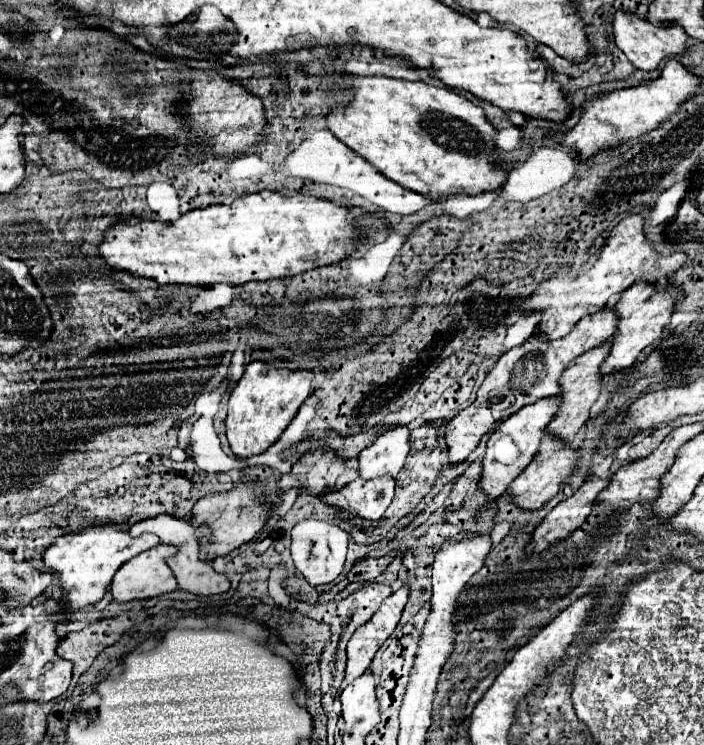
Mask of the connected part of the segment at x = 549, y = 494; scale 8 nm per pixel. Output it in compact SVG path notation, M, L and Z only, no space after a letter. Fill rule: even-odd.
M546 433L542 437L540 449L538 449L536 457L532 459L532 463L508 485L508 493L510 493L512 501L524 511L536 511L536 509L544 507L558 493L560 483L570 481L570 475L574 473L576 463L578 463L578 455L580 455L580 451L562 443L558 437Z

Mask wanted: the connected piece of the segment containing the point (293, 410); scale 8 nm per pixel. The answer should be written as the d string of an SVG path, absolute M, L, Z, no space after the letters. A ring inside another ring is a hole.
M250 363L228 401L226 437L232 453L240 459L248 459L274 445L312 393L312 379L312 371L286 371L274 369L270 363Z

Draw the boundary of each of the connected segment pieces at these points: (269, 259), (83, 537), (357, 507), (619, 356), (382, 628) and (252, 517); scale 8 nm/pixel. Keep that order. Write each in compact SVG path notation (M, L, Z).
M262 191L262 193L254 193L254 195L244 195L240 199L236 199L232 205L212 205L212 207L206 207L206 209L194 209L194 211L188 211L186 215L182 215L178 221L174 223L164 223L164 221L150 221L150 219L140 219L136 223L124 223L124 221L118 221L114 223L112 227L108 227L104 231L104 241L98 245L98 255L104 257L106 265L114 271L126 271L134 277L146 277L146 279L154 279L162 285L204 285L204 287L210 287L210 285L216 285L216 283L228 283L228 285L242 285L242 283L248 283L248 281L268 281L268 279L282 279L282 277L294 277L294 275L300 275L304 271L310 271L310 269L316 269L316 267L324 267L324 265L334 265L334 263L340 263L344 257L350 257L360 239L356 237L356 229L354 225L346 219L348 215L348 209L332 203L332 201L326 201L326 199L316 199L316 197L310 197L310 195L302 195L302 193L294 193L294 195L284 195L284 193L272 193L272 191Z
M108 523L108 525L88 527L74 535L68 533L68 535L58 537L56 543L50 549L46 549L44 565L46 565L46 571L58 575L58 585L62 589L60 603L64 611L74 613L86 605L94 605L102 601L102 597L106 595L112 583L112 575L116 573L116 569L120 569L124 561L130 561L134 555L146 549L152 549L156 545L158 545L158 537L150 533L140 535L138 539L132 539L128 531L120 529L120 525Z
M380 477L372 481L354 479L338 491L324 493L324 501L332 507L348 511L352 517L380 521L394 497L394 479Z
M636 283L630 289L626 289L620 299L614 305L614 311L618 313L618 333L612 335L610 339L610 353L604 359L604 363L600 365L600 375L612 375L624 369L630 369L636 361L636 357L640 355L640 351L648 345L652 345L660 335L662 329L670 323L670 317L674 313L674 305L680 303L684 299L682 291L674 289L674 287L666 287L666 291L660 291L656 285L652 283Z
M408 587L398 589L388 599L384 599L372 619L352 635L352 639L348 641L348 663L344 671L344 683L352 683L356 677L368 671L380 645L394 633L406 599Z
M238 485L236 489L228 493L212 493L202 497L194 509L192 509L192 523L196 527L210 527L210 539L200 537L200 559L216 559L216 557L226 557L240 545L252 541L256 533L264 527L266 519L270 517L270 507L260 503L260 497L256 495L256 485Z

